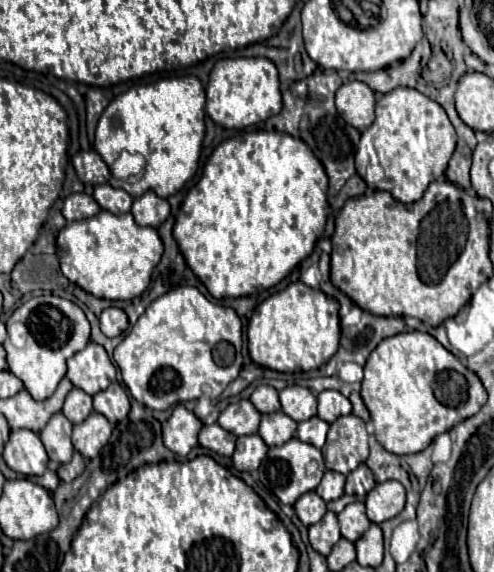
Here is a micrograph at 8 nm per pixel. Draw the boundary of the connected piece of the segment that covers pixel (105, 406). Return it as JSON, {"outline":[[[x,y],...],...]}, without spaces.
{"outline":[[[112,382],[104,392],[98,392],[94,396],[94,410],[116,424],[128,416],[130,396],[118,382]]]}

